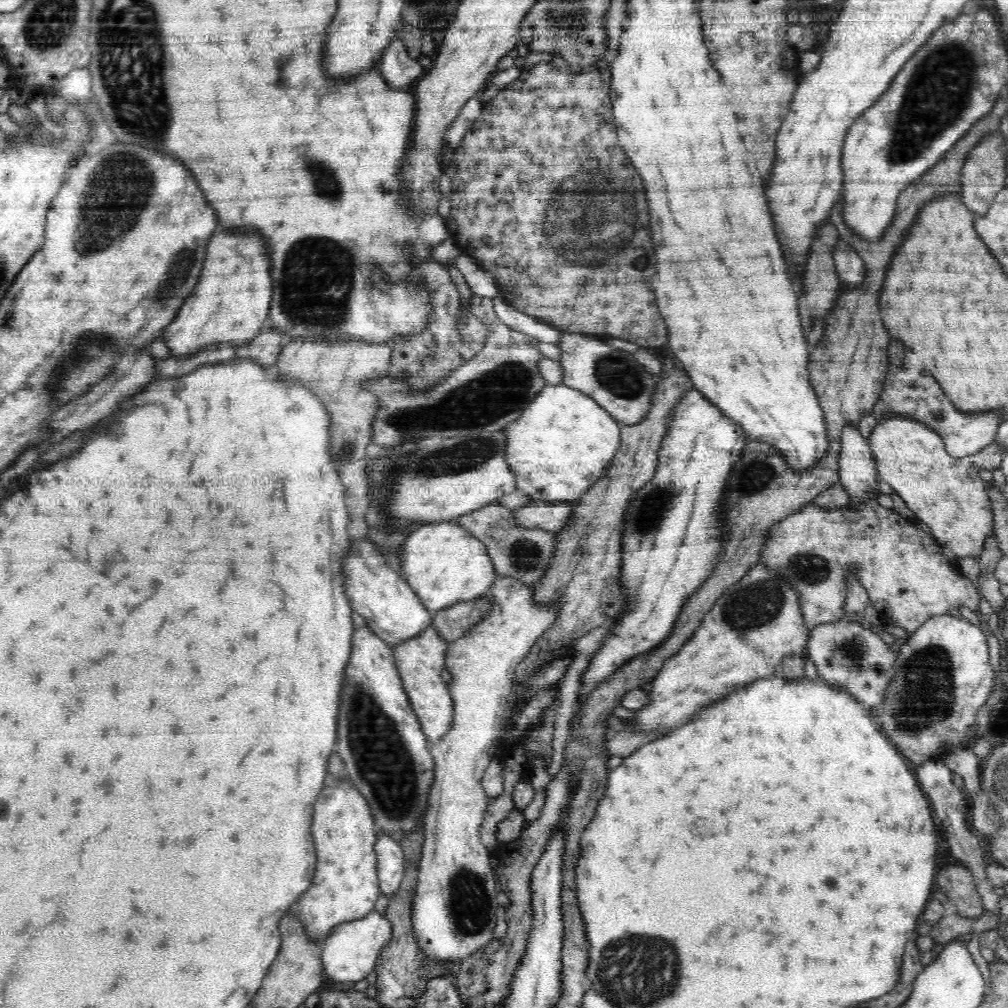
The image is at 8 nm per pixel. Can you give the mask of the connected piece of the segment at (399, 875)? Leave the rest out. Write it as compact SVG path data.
M381 831L376 836L374 850L377 856L379 892L390 899L402 884L405 856L398 840Z

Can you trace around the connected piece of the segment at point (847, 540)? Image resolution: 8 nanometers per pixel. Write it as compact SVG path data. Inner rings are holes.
M876 498L862 502L858 508L851 505L826 509L806 504L798 513L788 516L770 527L757 563L763 564L798 593L802 618L806 628L813 629L820 624L836 622L845 616L844 602L848 594L847 576L860 570L860 582L867 591L869 602L884 612L894 625L909 633L926 622L930 617L946 615L954 607L967 606L979 611L981 591L972 585L968 577L959 570L957 556L942 548L931 533L916 527L916 522L902 518L893 509L879 505Z

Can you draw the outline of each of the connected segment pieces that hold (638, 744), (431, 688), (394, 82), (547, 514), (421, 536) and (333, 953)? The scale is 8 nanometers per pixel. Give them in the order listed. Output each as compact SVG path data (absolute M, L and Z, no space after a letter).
M608 729L605 732L605 745L609 756L630 756L630 752L636 752L638 748L642 748L642 744L648 744L650 740L656 740L658 734L656 731L643 732L624 730L624 732L614 732Z
M431 625L420 636L404 640L393 649L402 686L430 745L438 742L450 730L452 720L454 720L452 695L442 678L442 672L446 668L446 650L448 650L449 643L438 635L438 631Z
M397 31L397 36L391 39L390 45L386 48L380 60L381 75L392 88L412 87L415 78L421 76L425 69L418 63L418 59L412 59L407 51L406 45L401 40L401 32Z
M531 500L530 504L512 510L519 526L538 528L548 532L558 533L570 523L574 504L549 503Z
M448 521L422 525L408 534L399 563L402 577L431 613L485 595L497 576L484 544L465 528Z
M377 911L370 912L360 920L338 924L323 944L321 960L328 982L360 982L366 979L390 942L391 932L390 921Z

